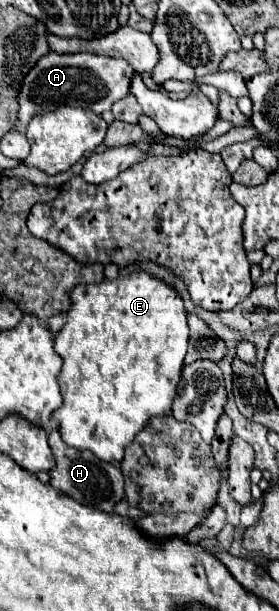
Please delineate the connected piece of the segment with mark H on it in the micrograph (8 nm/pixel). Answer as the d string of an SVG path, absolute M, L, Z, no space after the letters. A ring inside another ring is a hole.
M56 428L50 430L48 444L56 458L56 466L48 472L50 486L54 486L62 494L68 494L70 498L74 498L76 502L80 502L84 506L92 506L92 508L98 508L108 514L114 512L114 506L124 498L124 478L120 474L120 468L116 464L98 460L92 452L80 452L80 450L66 446Z

